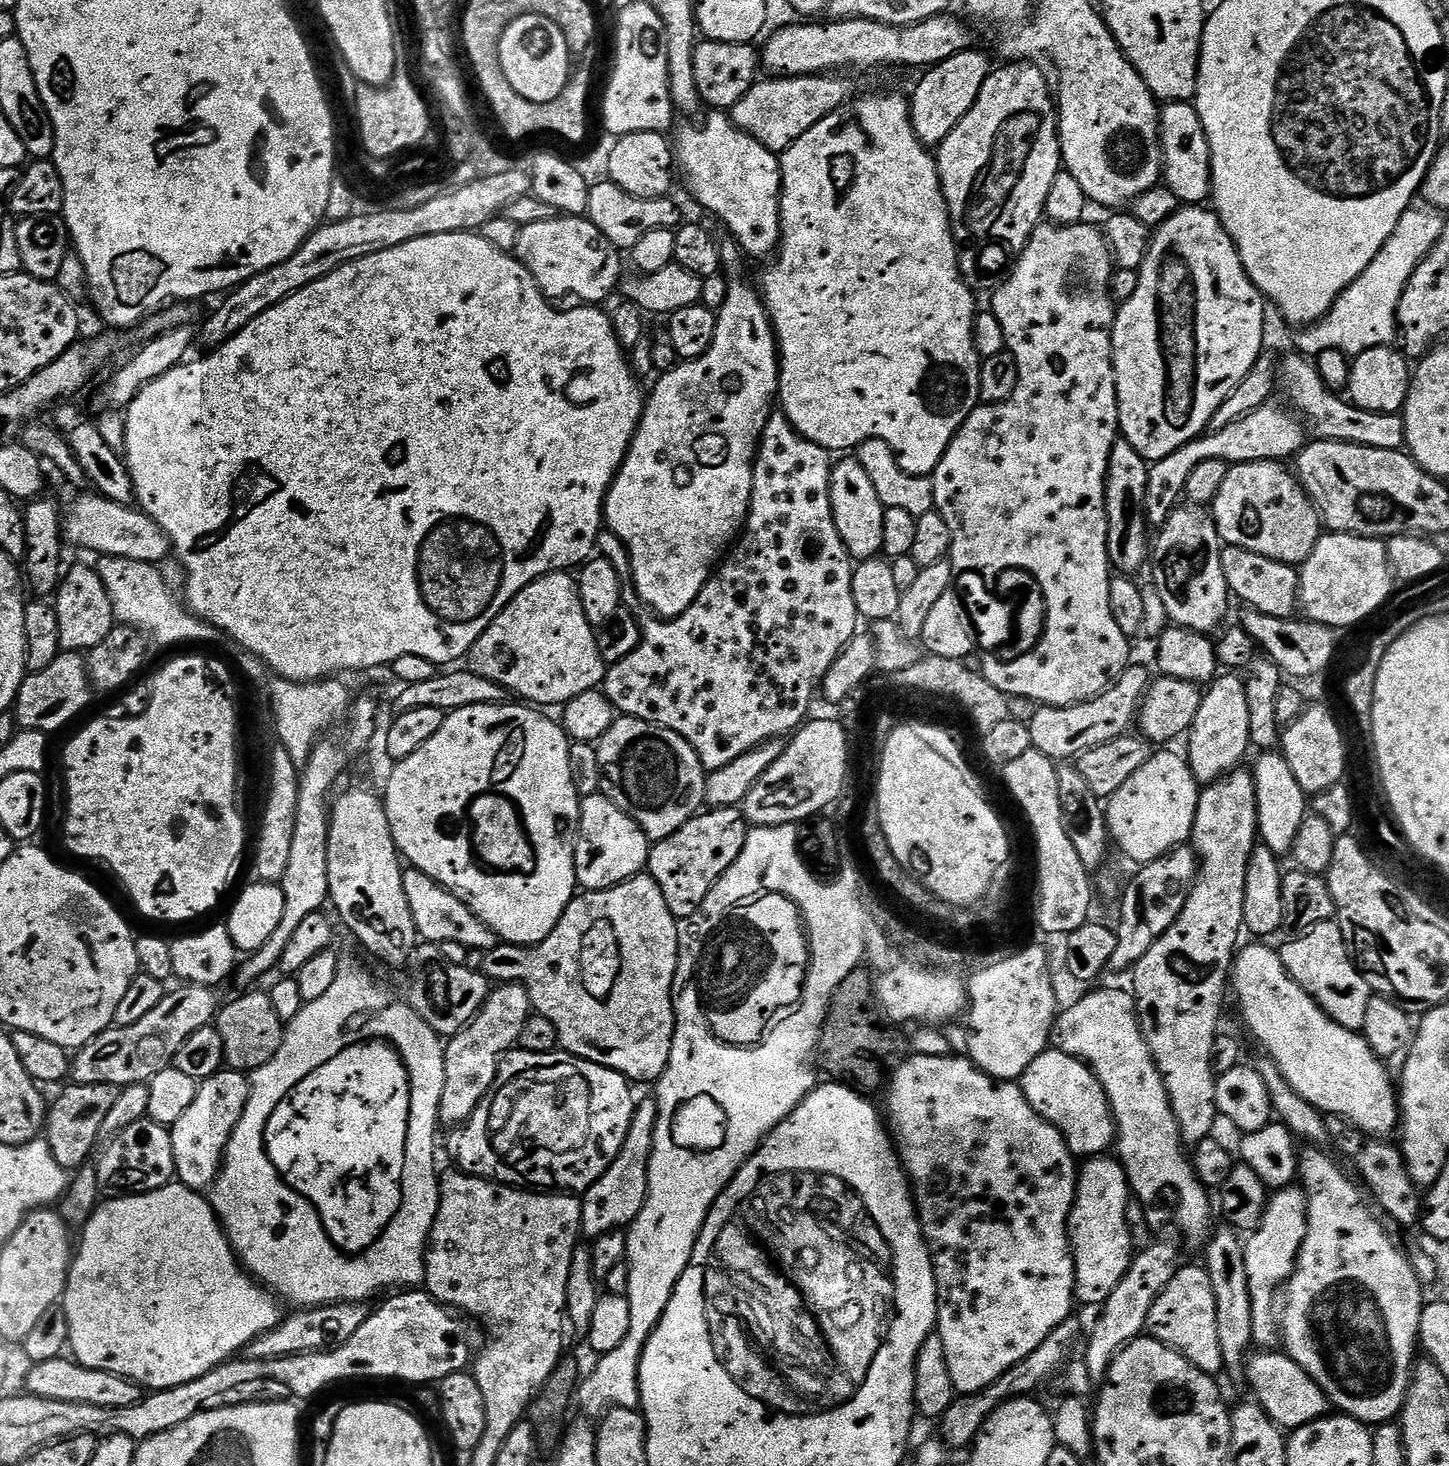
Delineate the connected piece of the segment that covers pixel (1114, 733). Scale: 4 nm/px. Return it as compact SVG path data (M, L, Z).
M1129 666L1106 691L1092 700L1065 708L1037 707L1032 720L1027 721L1032 747L1054 762L1072 762L1086 750L1106 746L1106 742L1114 742L1120 736L1129 735L1131 728L1128 727L1137 723L1140 703L1149 687L1150 675L1147 670Z

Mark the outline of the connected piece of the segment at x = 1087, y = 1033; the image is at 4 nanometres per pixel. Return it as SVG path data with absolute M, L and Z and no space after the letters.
M1104 988L1074 1001L1052 1023L1050 1044L1059 1052L1083 1060L1104 1087L1116 1118L1118 1159L1128 1174L1135 1199L1144 1207L1146 1222L1154 1230L1173 1224L1190 1243L1203 1245L1214 1228L1214 1204L1208 1201L1209 1189L1197 1180L1186 1152L1184 1156L1168 1091L1140 1032L1135 995L1120 988Z

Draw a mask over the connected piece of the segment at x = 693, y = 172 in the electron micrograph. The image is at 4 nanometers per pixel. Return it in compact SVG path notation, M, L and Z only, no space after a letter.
M716 110L708 115L712 116L705 118L704 125L688 124L684 129L681 130L680 133L678 133L679 131L675 133L675 136L677 135L676 140L674 136L675 163L678 165L679 171L680 168L682 171L684 171L684 176L686 179L688 179L688 188L693 192L694 195L696 195L697 202L700 203L706 211L713 212L713 214L716 215L717 218L720 219L730 231L732 231L729 232L731 239L735 240L736 243L744 249L745 253L747 253L749 257L768 255L771 257L780 246L780 194L782 191L782 185L780 182L780 156L777 155L777 153L772 152L766 146L762 146L760 143L758 143L758 141L755 140L750 133L743 132L742 130L735 128L735 126L732 125L731 119L729 119L729 117L725 115L723 111Z

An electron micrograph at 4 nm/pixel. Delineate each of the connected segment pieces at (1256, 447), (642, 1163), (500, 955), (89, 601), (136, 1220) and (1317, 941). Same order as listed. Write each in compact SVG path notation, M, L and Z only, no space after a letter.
M1272 402L1263 404L1249 416L1244 416L1241 420L1235 420L1233 424L1226 426L1226 430L1201 434L1185 448L1179 448L1174 454L1155 461L1148 469L1146 486L1146 514L1149 525L1163 526L1168 523L1169 514L1177 507L1179 500L1176 499L1184 496L1186 478L1190 478L1190 470L1194 470L1198 462L1227 460L1229 465L1233 465L1250 464L1253 460L1284 462L1287 461L1287 456L1288 459L1295 457L1306 443L1305 425L1287 407L1275 408L1274 405Z
M640 1100L636 1106L636 1113L632 1116L632 1125L628 1131L626 1142L614 1158L614 1162L583 1193L580 1205L580 1227L583 1235L597 1238L608 1232L627 1229L638 1218L642 1206L648 1197L648 1167L650 1154L654 1146L654 1126L656 1125L656 1101Z
M647 874L632 876L626 882L613 888L605 888L602 892L581 891L573 896L572 901L566 906L558 926L554 926L554 930L541 944L521 946L500 942L485 956L488 957L485 958L484 965L482 965L484 975L492 982L523 984L528 991L535 1015L545 1016L550 1018L550 1022L554 1022L554 1030L558 1030L558 1038L560 1039L559 1047L563 1051L569 1052L571 1056L594 1062L598 1066L606 1066L637 1085L639 1085L638 1083L651 1085L659 1080L660 1075L666 1070L666 1066L670 1062L670 1050L676 1029L674 985L676 983L676 967L680 957L678 921L675 916L670 914L670 906L666 906L666 898L662 898L662 890L658 890L658 882L654 882L651 876Z
M76 564L70 568L61 575L60 586L54 593L54 607L60 627L60 647L66 652L87 654L98 646L114 627L112 603L95 567L87 568L84 564Z
M179 1182L147 1192L144 1196L123 1196L121 1200L101 1203L87 1224L83 1225L82 1232L84 1237L80 1244L78 1240L74 1259L68 1269L68 1284L64 1288L62 1307L68 1323L68 1348L76 1363L84 1368L118 1374L122 1378L133 1380L144 1390L173 1388L186 1382L194 1382L194 1378L202 1378L202 1374L207 1372L213 1372L219 1364L225 1364L237 1354L243 1353L250 1342L280 1325L282 1311L280 1312L281 1305L277 1297L244 1271L240 1261L236 1259L236 1253L232 1251L232 1245L224 1235L211 1203L201 1193L185 1188Z
M1335 919L1327 920L1289 940L1292 941L1281 947L1279 954L1294 982L1316 1000L1334 1023L1351 1032L1360 1032L1366 1022L1366 1006L1374 993L1352 959L1339 923Z

